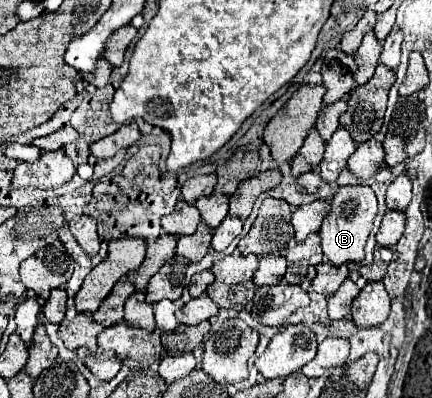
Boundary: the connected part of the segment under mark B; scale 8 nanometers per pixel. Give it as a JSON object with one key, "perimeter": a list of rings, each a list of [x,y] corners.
{"perimeter":[[[345,185],[339,187],[331,201],[331,213],[323,219],[321,225],[321,245],[325,257],[333,265],[343,265],[347,261],[361,261],[365,257],[365,241],[371,233],[373,219],[377,215],[377,197],[367,185]]]}

